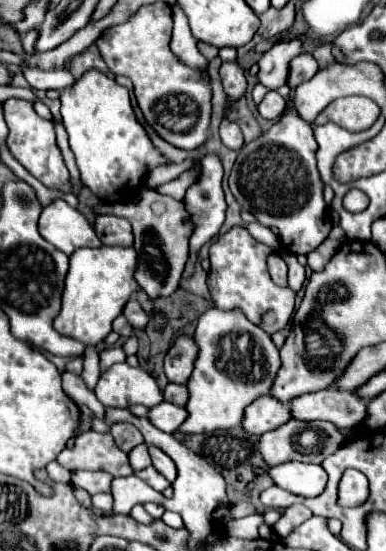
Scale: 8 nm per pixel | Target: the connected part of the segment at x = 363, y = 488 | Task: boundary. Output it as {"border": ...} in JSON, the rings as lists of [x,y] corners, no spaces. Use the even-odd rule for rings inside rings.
{"border":[[[354,468],[345,470],[338,486],[338,504],[342,507],[356,507],[368,500],[368,494],[368,478]]]}

